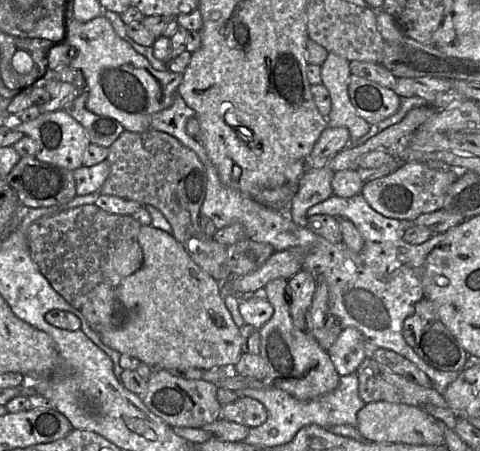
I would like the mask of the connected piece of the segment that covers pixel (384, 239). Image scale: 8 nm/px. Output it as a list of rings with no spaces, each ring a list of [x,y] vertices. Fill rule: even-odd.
[[[361,194],[347,198],[331,195],[308,209],[308,217],[315,214],[350,220],[364,239],[363,249],[355,253],[342,241],[331,243],[303,227],[313,235],[314,240],[306,255],[308,264],[303,269],[327,283],[331,312],[338,317],[343,327],[357,328],[368,344],[393,350],[413,362],[431,379],[432,388],[443,396],[460,372],[438,370],[426,363],[406,342],[403,323],[414,313],[415,305],[424,298],[423,272],[426,260],[434,247],[443,240],[444,233],[434,234],[421,244],[409,244],[403,239],[405,230],[401,220],[376,212]]]

